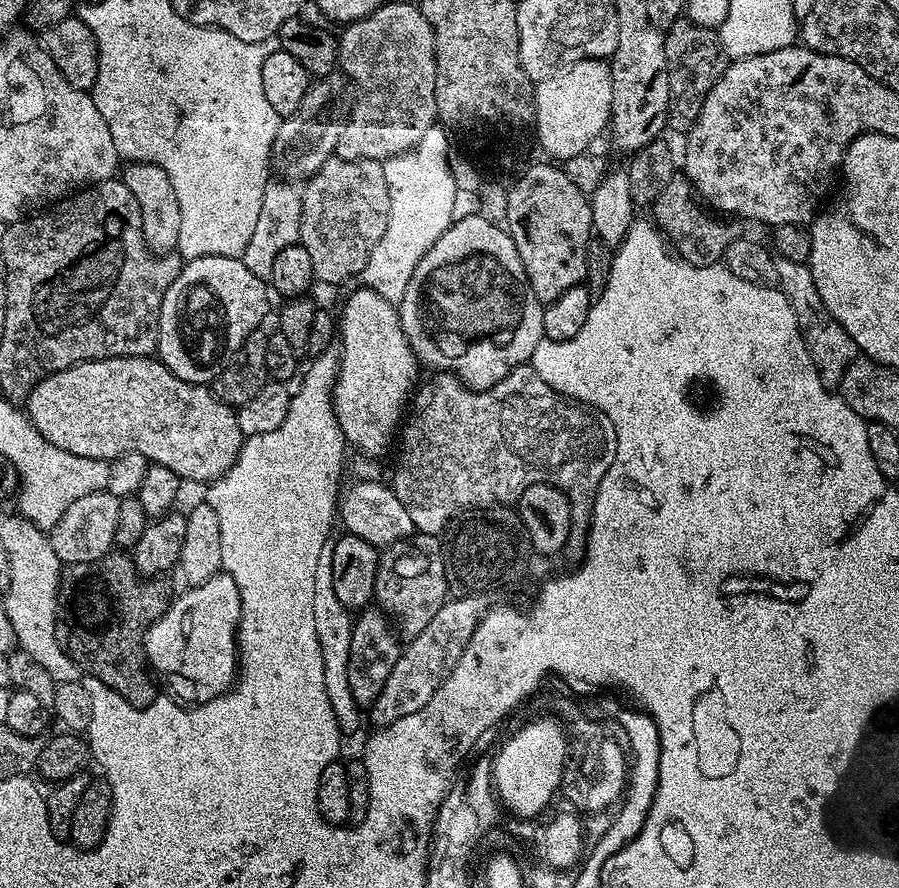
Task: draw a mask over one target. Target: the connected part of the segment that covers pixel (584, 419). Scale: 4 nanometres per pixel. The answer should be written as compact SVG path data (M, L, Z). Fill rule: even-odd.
M530 366L515 368L513 372L506 374L506 378L502 378L494 386L483 390L473 390L466 387L456 375L450 372L436 372L429 376L432 377L425 384L423 381L417 387L410 401L410 411L403 421L402 431L398 436L398 444L400 440L400 457L396 460L396 473L393 474L392 480L390 479L390 487L402 502L402 506L406 506L406 511L410 513L410 522L414 522L416 532L420 534L422 532L443 533L444 529L448 527L449 520L465 510L508 506L519 500L520 495L530 486L553 484L555 488L562 490L566 494L566 498L570 502L572 525L570 526L570 534L566 545L567 555L576 556L575 558L581 557L588 542L588 523L592 520L592 499L600 491L602 478L608 475L612 465L612 460L610 459L610 421L607 415L595 407L581 402L579 399L569 398L563 396L560 392L555 392L550 385L542 382L542 378L538 378L538 374Z

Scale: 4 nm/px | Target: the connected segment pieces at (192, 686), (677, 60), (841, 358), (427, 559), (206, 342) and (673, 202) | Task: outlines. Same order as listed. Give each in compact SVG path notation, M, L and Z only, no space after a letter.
M223 570L205 584L182 591L144 638L145 654L151 671L172 687L171 695L189 705L205 704L224 695L238 676L238 633L243 606L240 587Z
M681 18L672 23L672 29L666 34L664 53L670 78L670 106L666 124L669 129L673 128L674 131L684 134L696 123L706 94L724 72L724 48L720 45L717 29L704 28L687 18Z
M776 256L774 267L778 272L778 290L783 294L784 300L790 302L792 318L800 331L802 346L808 352L810 363L816 367L818 379L829 386L839 385L846 366L850 366L850 362L858 356L854 338L850 338L850 334L842 330L842 326L830 314L830 310L826 310L807 264L790 262L790 258Z
M411 539L399 540L381 551L376 575L375 603L405 641L412 640L434 619L450 598L444 557L432 548L419 548Z
M199 256L181 267L178 278L164 295L160 307L158 359L178 378L191 384L211 385L242 350L246 338L261 327L268 312L270 288L235 256Z
M680 174L673 175L672 180L666 182L662 194L652 201L650 211L659 235L667 241L671 251L694 268L707 268L723 261L724 251L738 237L735 226L727 224L732 222L702 207L701 201L694 195L692 185Z

